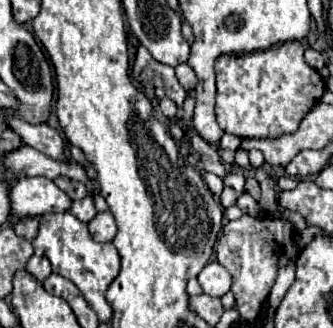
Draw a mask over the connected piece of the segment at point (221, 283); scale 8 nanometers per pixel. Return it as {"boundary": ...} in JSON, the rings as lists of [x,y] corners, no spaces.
{"boundary":[[[210,262],[198,274],[198,282],[200,282],[204,294],[216,296],[216,298],[222,298],[230,290],[230,274],[218,262]]]}

